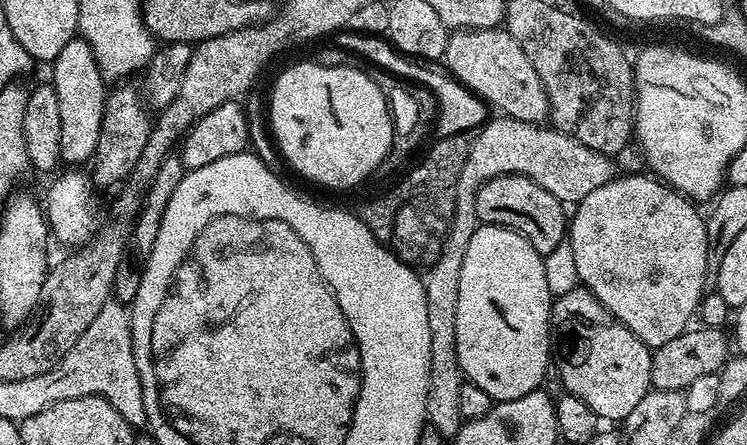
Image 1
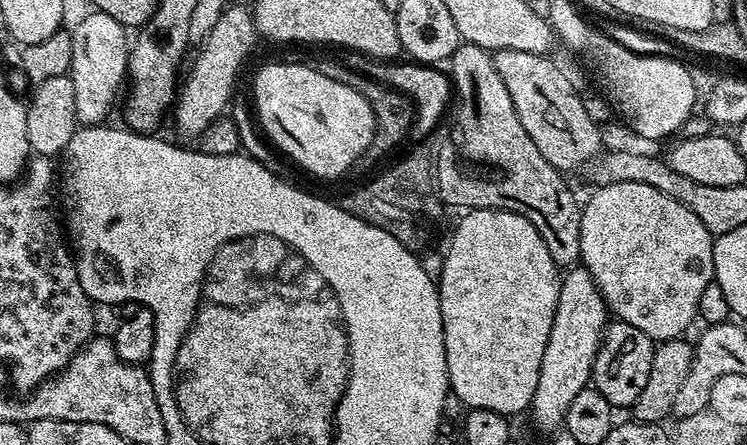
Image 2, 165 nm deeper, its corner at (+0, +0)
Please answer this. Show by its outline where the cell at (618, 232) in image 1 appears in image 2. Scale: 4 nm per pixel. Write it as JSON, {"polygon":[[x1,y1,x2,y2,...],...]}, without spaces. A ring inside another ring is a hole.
{"polygon":[[618,182,596,188,593,196,583,201,580,213,579,263,592,276,615,319,638,326,654,342,675,340,697,319,699,299,706,286,714,281,713,235,690,214,682,202,674,202,662,190,642,182]]}

